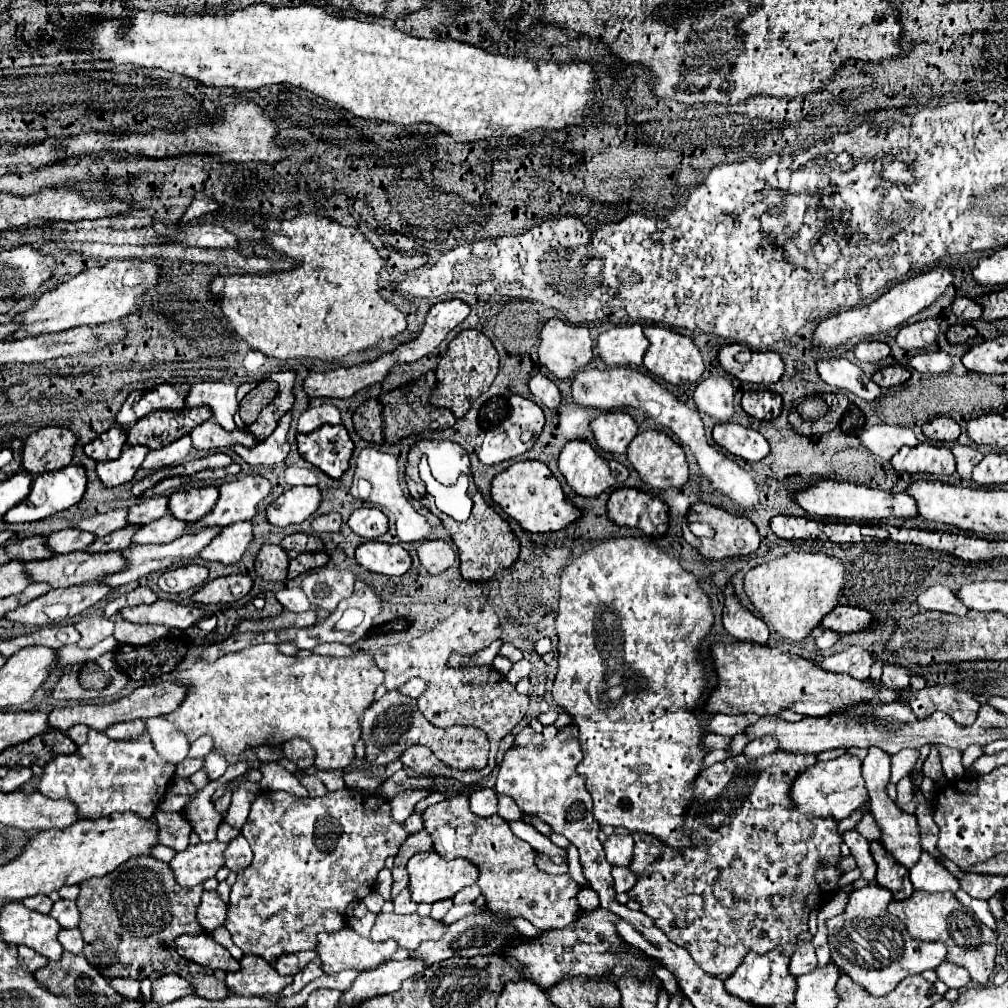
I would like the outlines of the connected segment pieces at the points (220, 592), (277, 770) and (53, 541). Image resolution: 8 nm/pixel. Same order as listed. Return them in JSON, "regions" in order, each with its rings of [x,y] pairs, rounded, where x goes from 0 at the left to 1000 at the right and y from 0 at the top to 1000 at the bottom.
{"regions":[[[[228,570],[228,572],[216,572],[208,578],[204,578],[200,584],[196,584],[190,590],[192,598],[232,598],[234,592],[230,590],[230,582],[238,580],[242,588],[250,584],[250,574],[244,570]]],[[[274,755],[264,757],[258,761],[258,765],[262,769],[258,775],[260,783],[280,783],[292,791],[306,791],[304,781],[300,781],[300,777],[288,765],[284,765],[278,757]]],[[[69,523],[52,529],[48,533],[48,543],[54,549],[71,549],[71,547],[83,547],[93,537],[95,531],[89,531],[89,527],[77,527],[75,523]]]]}

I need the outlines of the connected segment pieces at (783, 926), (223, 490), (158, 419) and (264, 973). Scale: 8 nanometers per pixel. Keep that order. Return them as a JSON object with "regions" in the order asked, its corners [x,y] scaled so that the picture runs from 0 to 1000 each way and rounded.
{"regions":[[[[770,743],[766,749],[758,749],[754,753],[740,753],[738,749],[730,749],[730,751],[724,751],[716,757],[710,757],[710,759],[698,763],[692,769],[692,773],[688,775],[688,781],[687,781],[688,791],[687,791],[683,807],[679,809],[679,828],[683,828],[687,832],[688,840],[679,840],[679,844],[669,844],[667,840],[661,840],[661,836],[653,836],[653,832],[649,832],[649,828],[627,826],[631,842],[629,842],[629,852],[625,856],[625,862],[633,868],[633,876],[631,876],[631,880],[627,880],[623,884],[625,892],[633,894],[637,898],[637,904],[643,910],[647,910],[649,916],[653,918],[653,922],[661,924],[661,928],[665,932],[669,932],[669,936],[673,936],[675,939],[681,939],[681,943],[685,943],[685,947],[692,955],[692,959],[696,959],[702,967],[724,967],[724,963],[728,963],[736,955],[736,949],[744,941],[750,945],[762,945],[766,941],[776,941],[778,947],[786,947],[790,930],[802,922],[802,906],[806,904],[806,900],[819,897],[831,885],[831,870],[835,866],[829,862],[829,856],[833,852],[835,830],[831,828],[829,813],[796,809],[788,803],[784,805],[784,793],[782,793],[784,777],[788,775],[792,765],[798,765],[800,761],[808,759],[808,755],[810,755],[808,749],[788,749],[788,747],[778,747],[778,745]]],[[[242,471],[234,477],[218,481],[218,493],[212,505],[190,521],[190,525],[206,521],[230,521],[236,517],[248,517],[254,511],[254,501],[270,487],[270,479],[260,471]]],[[[153,408],[145,416],[137,416],[133,424],[127,426],[129,441],[145,441],[149,445],[165,443],[177,434],[185,432],[192,424],[192,416],[185,408]]],[[[242,947],[238,951],[238,963],[224,965],[222,971],[228,987],[242,989],[264,989],[276,987],[284,977],[290,975],[290,969],[280,969],[256,947]]]]}

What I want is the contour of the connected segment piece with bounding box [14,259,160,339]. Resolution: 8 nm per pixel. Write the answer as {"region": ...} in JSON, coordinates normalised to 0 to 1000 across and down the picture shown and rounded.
{"region":[[[107,259],[103,265],[83,267],[75,275],[60,281],[58,285],[42,291],[40,297],[34,299],[32,305],[22,309],[14,318],[22,320],[22,328],[14,332],[14,336],[40,332],[40,330],[56,330],[65,328],[77,322],[99,322],[107,318],[121,316],[137,307],[137,297],[145,287],[151,287],[159,277],[157,263],[151,259]]]}

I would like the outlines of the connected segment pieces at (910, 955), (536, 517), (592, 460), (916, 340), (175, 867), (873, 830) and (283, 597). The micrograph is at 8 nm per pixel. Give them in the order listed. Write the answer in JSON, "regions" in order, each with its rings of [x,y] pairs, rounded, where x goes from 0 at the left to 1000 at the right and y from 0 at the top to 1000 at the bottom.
{"regions":[[[[873,878],[849,882],[841,892],[839,902],[819,914],[825,953],[863,987],[879,987],[897,969],[929,961],[938,951],[938,939],[935,936],[917,936],[903,930],[899,918],[879,904],[883,892],[885,886]]],[[[512,457],[488,475],[486,489],[488,495],[526,529],[554,527],[575,513],[575,507],[562,499],[554,475],[538,457]]],[[[579,438],[560,441],[554,453],[554,465],[577,493],[593,493],[603,483],[615,483],[623,473],[623,465],[617,459],[595,453]]],[[[917,316],[905,322],[899,322],[891,328],[889,340],[903,348],[903,346],[921,346],[931,332],[931,320],[927,316]]],[[[208,834],[208,836],[188,838],[185,844],[175,846],[175,850],[167,858],[177,878],[194,880],[206,870],[212,870],[214,864],[222,858],[222,850],[220,850],[222,842],[224,836]]],[[[859,807],[847,822],[849,822],[851,826],[855,826],[855,830],[857,830],[859,834],[869,834],[871,828],[873,828],[871,818],[869,818],[869,814],[867,814],[867,811],[865,811],[863,807]]],[[[298,582],[274,586],[274,594],[282,600],[282,604],[292,606],[292,608],[300,608],[304,604],[310,604],[310,598],[304,594],[304,590],[302,590],[302,586]]]]}

